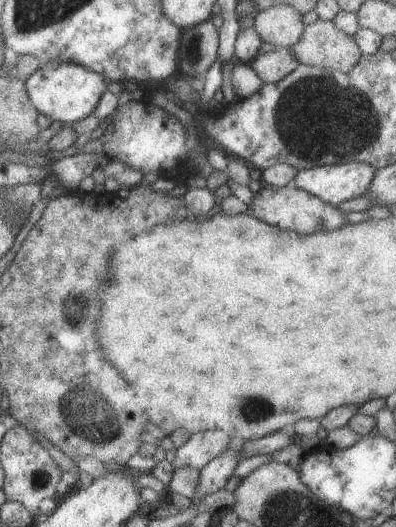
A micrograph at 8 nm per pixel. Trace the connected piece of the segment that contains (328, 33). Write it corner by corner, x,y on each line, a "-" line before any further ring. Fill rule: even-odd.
321,19
305,26
300,41
290,49
300,64
347,74
363,55
353,36
339,30
333,21

